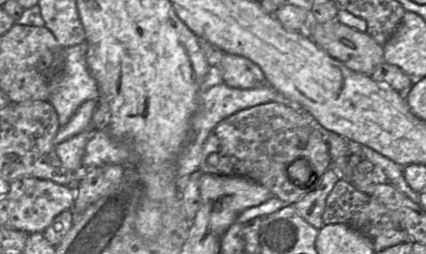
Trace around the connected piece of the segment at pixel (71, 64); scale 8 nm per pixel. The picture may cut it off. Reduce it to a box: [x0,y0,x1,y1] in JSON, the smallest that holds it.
[48,43,100,127]

